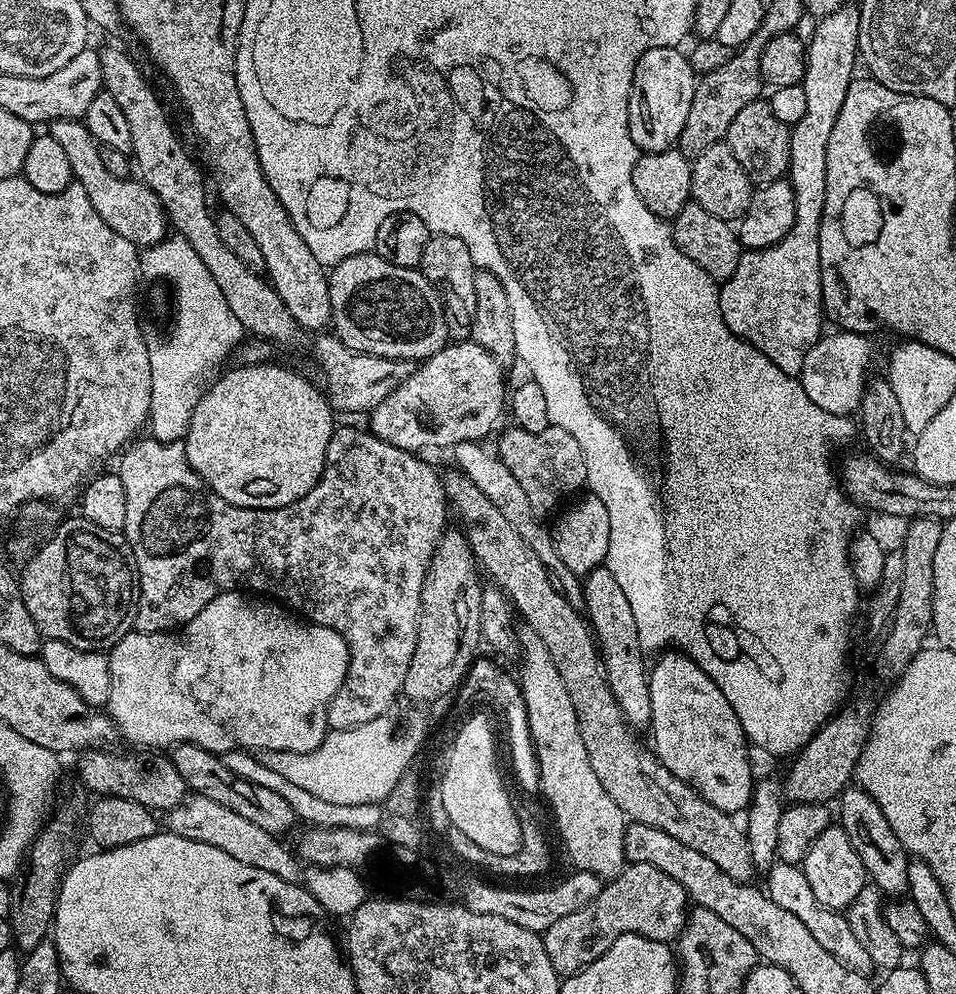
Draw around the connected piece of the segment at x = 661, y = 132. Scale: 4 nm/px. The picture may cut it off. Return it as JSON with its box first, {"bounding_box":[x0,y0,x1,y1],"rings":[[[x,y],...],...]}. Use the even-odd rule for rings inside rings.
{"bounding_box":[628,46,698,153],"rings":[[[676,46],[651,48],[638,58],[634,66],[634,82],[630,90],[628,103],[628,125],[630,138],[634,138],[634,146],[641,153],[667,152],[679,141],[682,126],[686,126],[686,117],[690,114],[690,102],[694,102],[694,90],[698,73],[690,66],[687,55]]]}

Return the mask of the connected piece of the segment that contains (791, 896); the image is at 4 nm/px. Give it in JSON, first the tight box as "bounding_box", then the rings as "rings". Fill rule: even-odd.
{"bounding_box":[766,862,873,973],"rings":[[[777,862],[768,869],[766,879],[768,879],[766,891],[769,898],[778,906],[782,906],[782,910],[790,910],[790,914],[794,914],[794,918],[798,918],[798,922],[802,922],[802,926],[806,926],[806,930],[814,934],[814,939],[824,949],[830,950],[830,954],[834,954],[834,958],[838,958],[838,962],[842,962],[845,968],[867,973],[873,967],[870,954],[866,954],[866,946],[862,946],[862,942],[858,942],[858,938],[854,935],[854,930],[850,930],[847,915],[835,908],[822,906],[822,902],[814,898],[810,882],[806,882],[806,874],[801,865]]]}

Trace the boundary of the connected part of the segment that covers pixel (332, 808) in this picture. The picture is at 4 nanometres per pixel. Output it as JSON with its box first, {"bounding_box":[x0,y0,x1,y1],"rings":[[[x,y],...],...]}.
{"bounding_box":[222,751,386,832],"rings":[[[251,751],[226,752],[223,753],[222,758],[226,762],[226,767],[234,770],[237,780],[254,782],[254,786],[263,786],[274,790],[274,794],[282,794],[282,798],[286,798],[286,802],[290,802],[290,808],[294,810],[297,821],[303,822],[305,825],[313,828],[345,828],[346,830],[370,832],[379,829],[386,820],[386,813],[384,814],[380,804],[362,802],[354,806],[342,806],[338,802],[326,802],[323,798],[310,794],[310,790],[302,790],[302,786],[294,786],[294,782],[290,782],[290,778],[286,778],[279,767],[271,768],[270,765],[263,764],[259,760],[261,757]]]}

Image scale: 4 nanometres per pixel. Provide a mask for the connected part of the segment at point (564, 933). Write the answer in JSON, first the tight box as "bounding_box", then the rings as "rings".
{"bounding_box":[543,864,689,978],"rings":[[[628,864],[622,874],[601,887],[594,902],[582,906],[582,910],[574,910],[574,914],[566,914],[566,918],[558,918],[554,926],[543,932],[546,955],[557,974],[567,978],[606,954],[622,934],[633,932],[651,940],[675,941],[684,929],[689,911],[688,891],[674,882],[670,874],[654,870],[654,866]]]}

